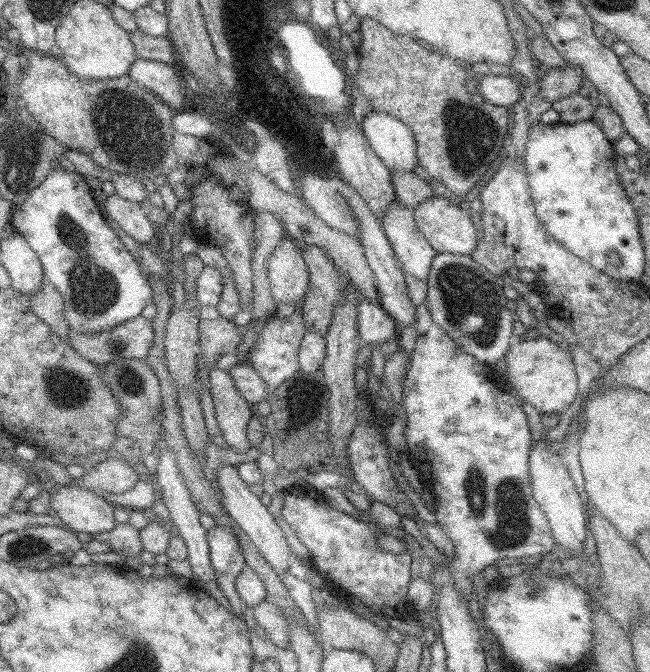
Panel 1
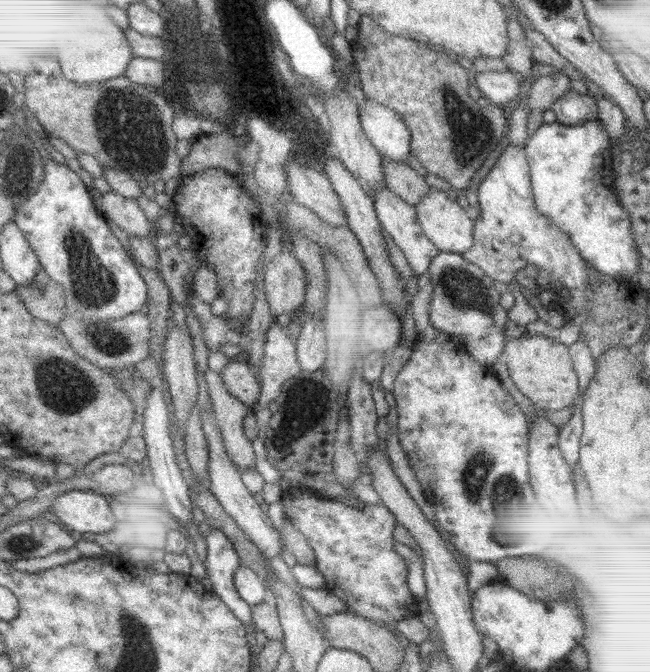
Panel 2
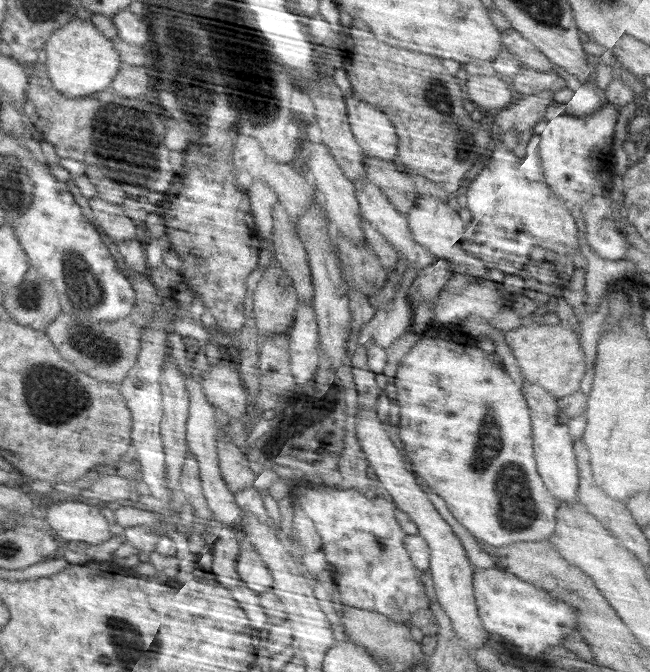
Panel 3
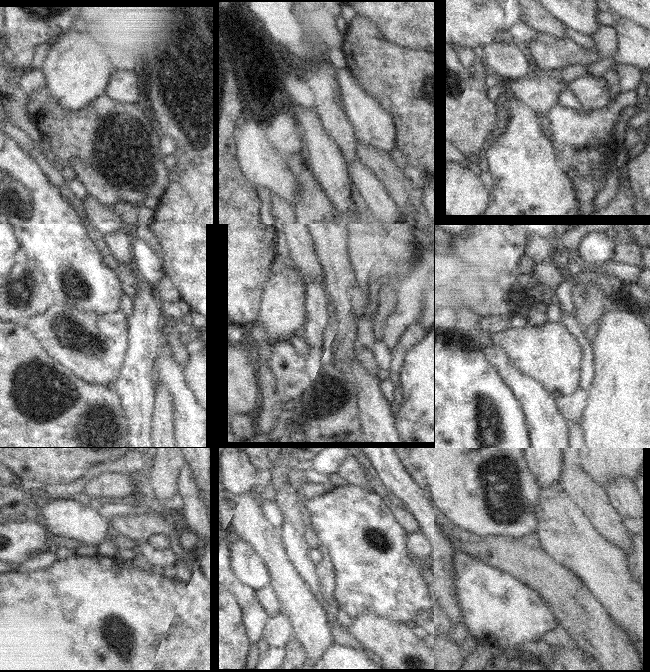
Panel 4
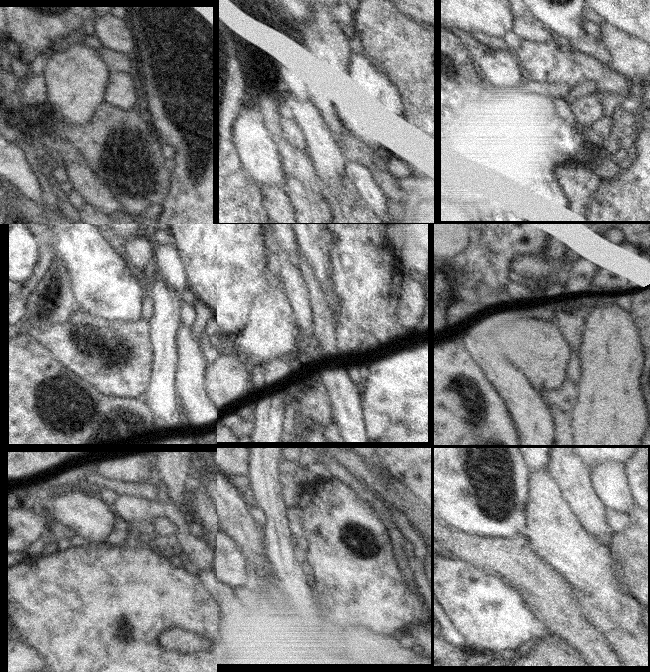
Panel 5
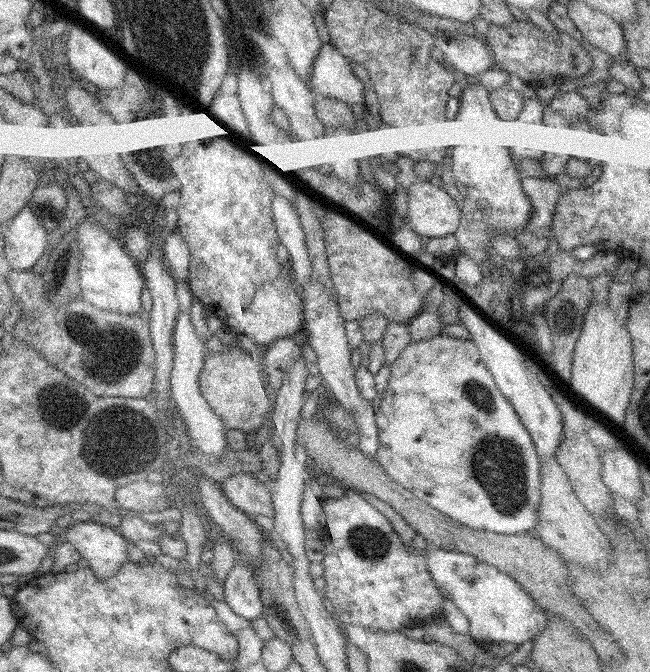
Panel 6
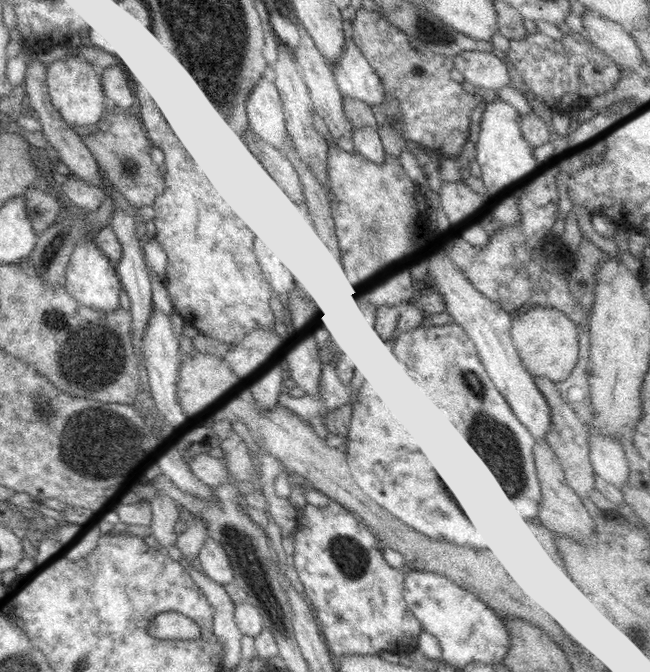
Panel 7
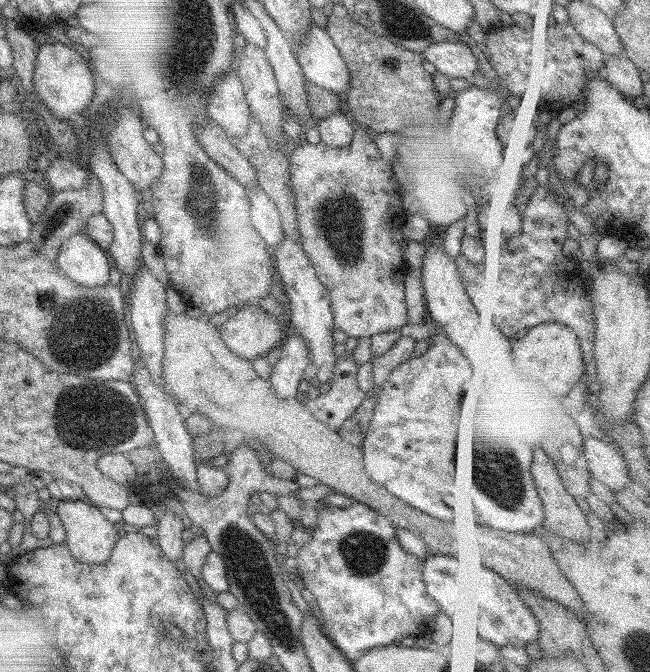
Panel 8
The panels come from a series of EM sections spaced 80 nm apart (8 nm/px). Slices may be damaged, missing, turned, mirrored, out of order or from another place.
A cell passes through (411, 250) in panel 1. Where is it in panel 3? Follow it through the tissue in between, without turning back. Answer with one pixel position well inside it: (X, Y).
(379, 212)

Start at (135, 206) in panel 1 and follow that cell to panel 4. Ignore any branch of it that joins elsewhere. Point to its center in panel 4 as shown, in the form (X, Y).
(104, 218)

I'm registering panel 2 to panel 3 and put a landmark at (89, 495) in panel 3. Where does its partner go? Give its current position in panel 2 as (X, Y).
(96, 485)

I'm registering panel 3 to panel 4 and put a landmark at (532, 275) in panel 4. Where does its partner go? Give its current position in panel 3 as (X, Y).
(533, 273)

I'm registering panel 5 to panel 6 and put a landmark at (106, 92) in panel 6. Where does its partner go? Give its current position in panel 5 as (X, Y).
(81, 132)

